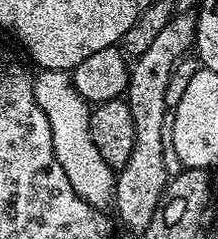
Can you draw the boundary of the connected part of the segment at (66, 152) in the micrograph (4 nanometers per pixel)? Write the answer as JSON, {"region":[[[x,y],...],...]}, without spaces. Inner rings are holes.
{"region":[[[39,70],[34,75],[34,96],[36,105],[44,109],[44,117],[48,117],[48,125],[52,125],[52,145],[56,149],[56,161],[68,173],[68,182],[72,189],[88,205],[99,209],[106,209],[114,202],[115,168],[109,167],[100,157],[96,145],[92,145],[90,136],[91,104],[80,97],[80,93],[74,91],[70,84],[69,71],[43,71]]]}

